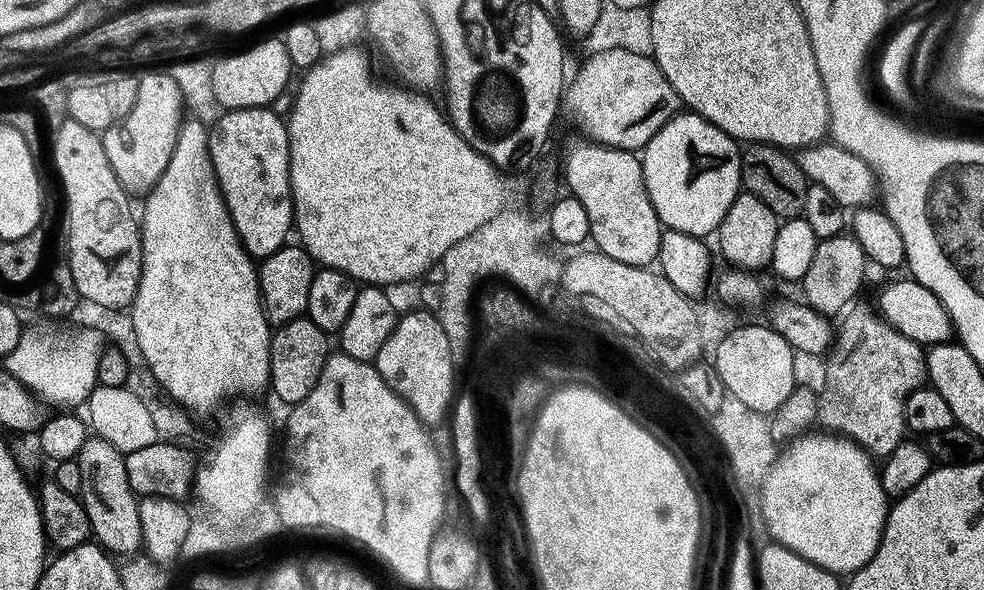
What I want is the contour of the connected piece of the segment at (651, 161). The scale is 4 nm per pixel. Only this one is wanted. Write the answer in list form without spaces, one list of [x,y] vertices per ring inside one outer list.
[[[691,110],[681,111],[650,138],[648,145],[642,150],[643,180],[648,197],[659,216],[663,227],[678,230],[701,238],[712,235],[719,229],[726,211],[739,195],[741,185],[741,149],[733,137],[727,136],[722,129],[708,120],[703,120]]]

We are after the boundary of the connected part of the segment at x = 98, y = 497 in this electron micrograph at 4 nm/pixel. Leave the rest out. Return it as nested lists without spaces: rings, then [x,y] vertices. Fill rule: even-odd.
[[[92,434],[83,440],[76,451],[75,462],[81,474],[81,488],[78,493],[81,504],[90,518],[92,535],[103,547],[113,546],[114,554],[136,554],[141,551],[142,522],[138,518],[140,500],[126,478],[124,454],[102,437]]]

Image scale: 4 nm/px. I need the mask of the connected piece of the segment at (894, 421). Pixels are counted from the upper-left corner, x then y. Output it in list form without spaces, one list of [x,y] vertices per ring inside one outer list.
[[[859,304],[849,307],[839,317],[833,346],[828,349],[823,358],[815,361],[814,385],[820,400],[818,416],[822,423],[824,422],[825,426],[823,425],[823,427],[829,433],[847,436],[848,439],[855,440],[873,458],[885,458],[896,446],[906,440],[904,400],[901,398],[911,396],[928,380],[926,355],[906,356],[908,341],[905,335],[891,326],[884,317],[878,315],[875,307],[870,308],[866,304]]]

